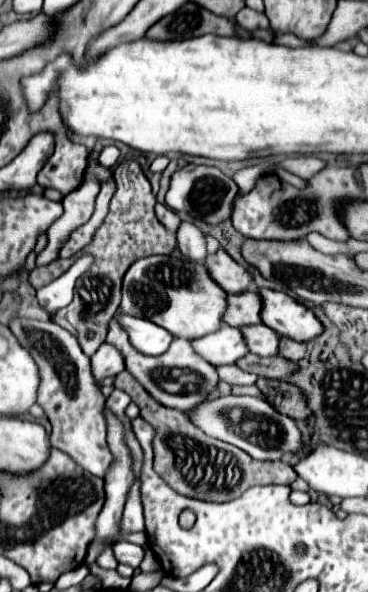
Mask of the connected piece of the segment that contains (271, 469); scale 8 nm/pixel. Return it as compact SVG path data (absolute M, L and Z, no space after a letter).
M121 372L115 378L115 388L121 388L131 396L131 400L141 408L141 418L145 418L155 430L157 436L153 440L155 448L155 472L169 482L169 486L189 498L209 500L209 502L229 502L239 498L249 486L255 484L291 484L297 478L297 472L291 464L277 460L277 462L257 462L249 458L249 454L241 452L239 448L225 444L221 440L209 438L199 428L195 428L187 414L181 410L171 410L161 406L151 398L151 394L133 380L131 374Z

